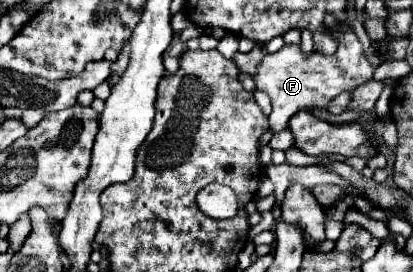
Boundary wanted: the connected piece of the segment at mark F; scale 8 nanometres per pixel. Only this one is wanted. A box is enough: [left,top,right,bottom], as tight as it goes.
[252,23,376,133]

